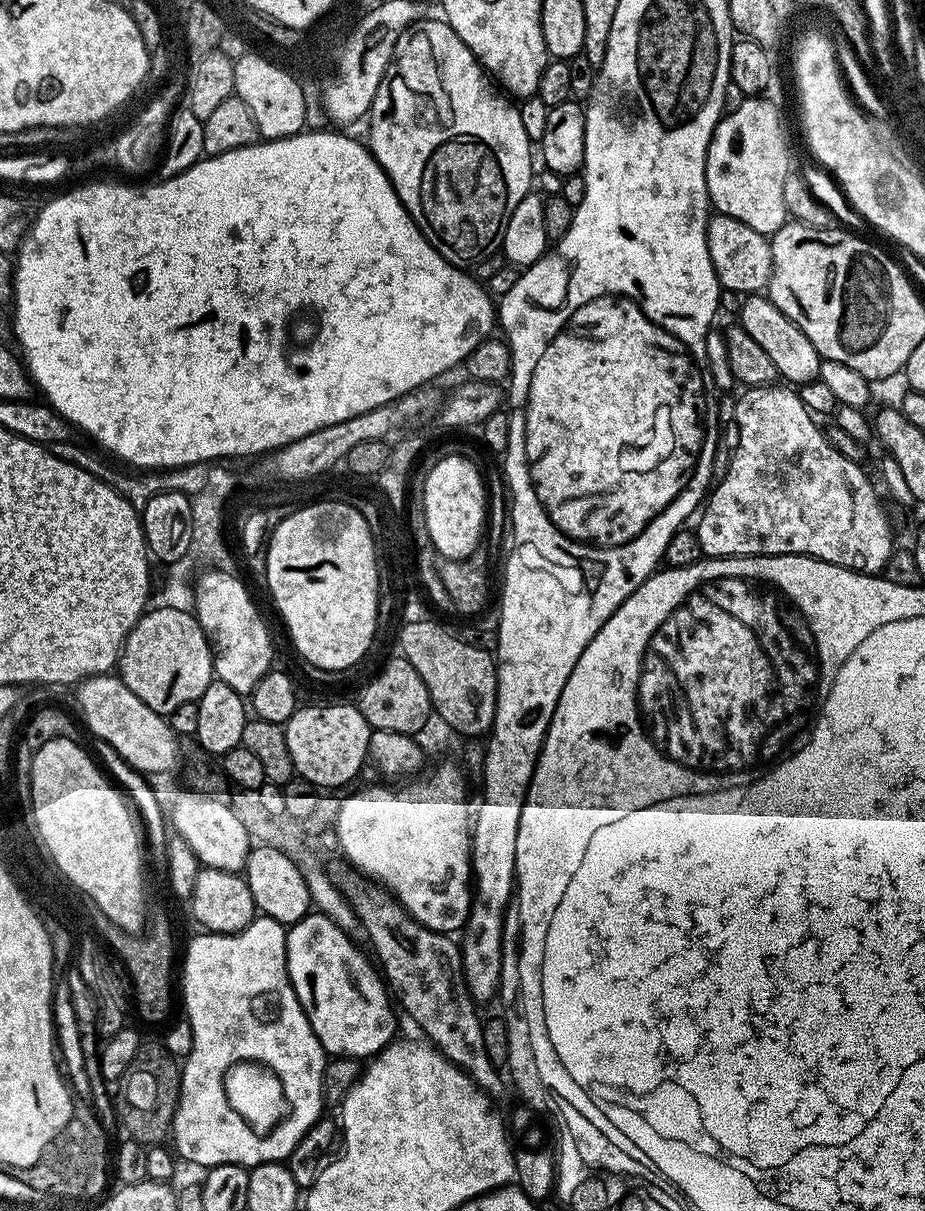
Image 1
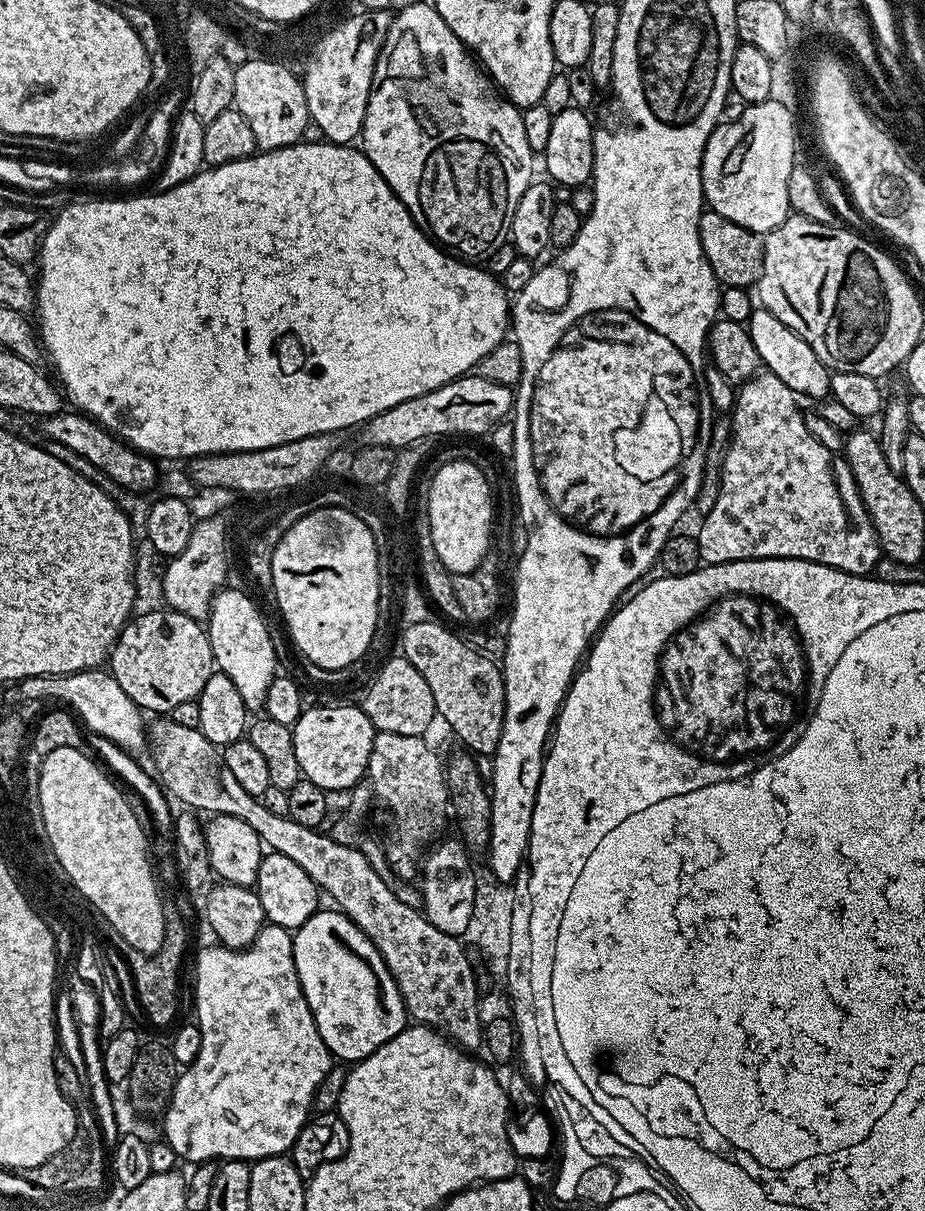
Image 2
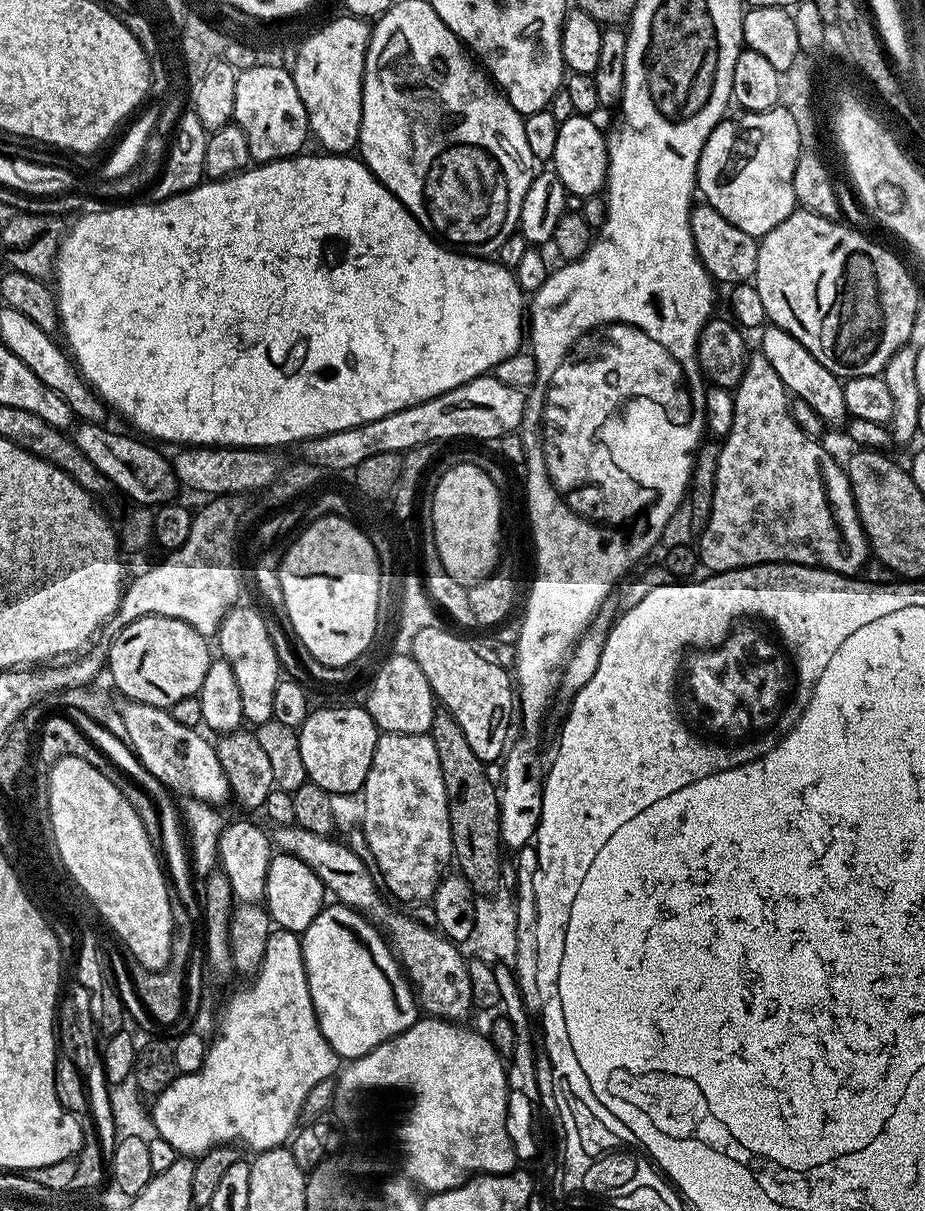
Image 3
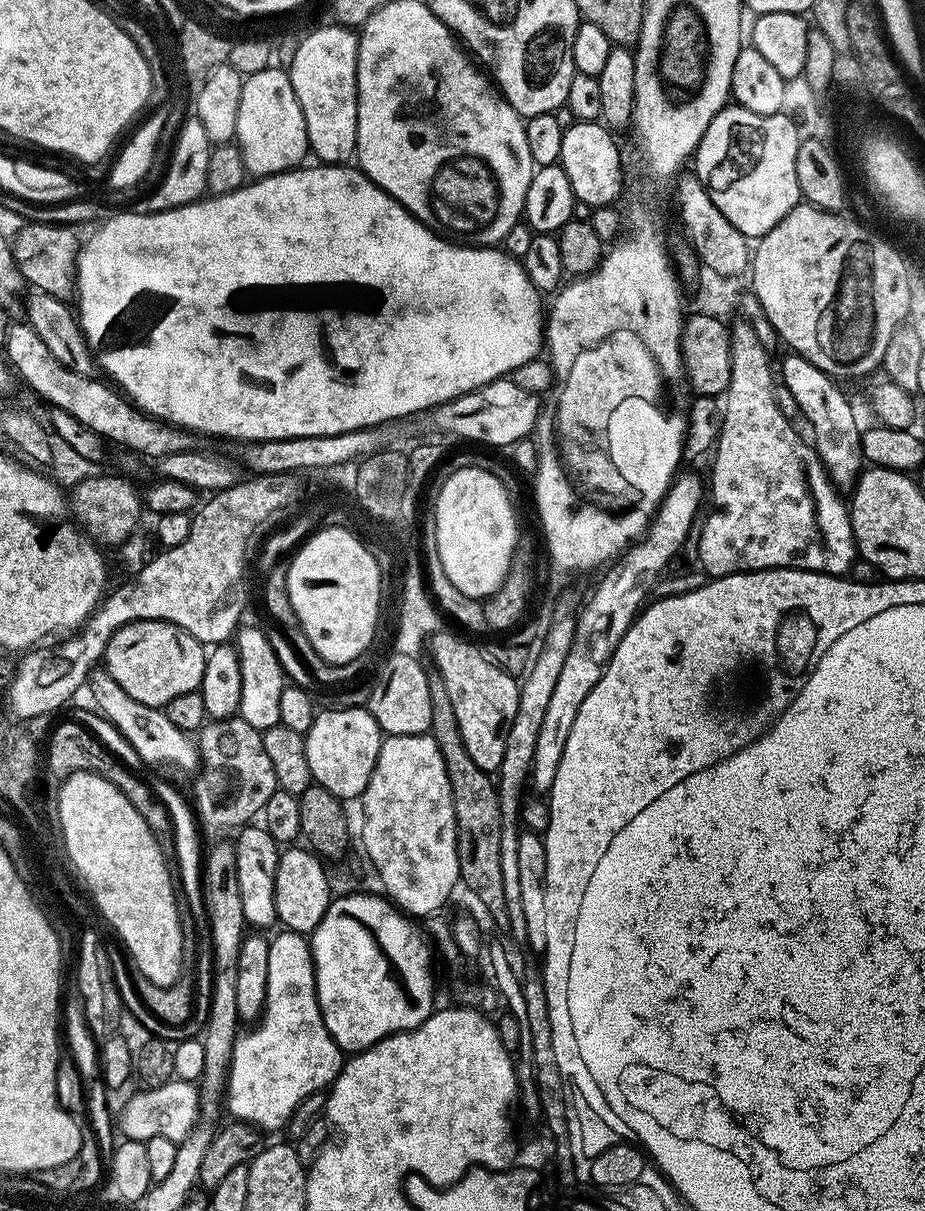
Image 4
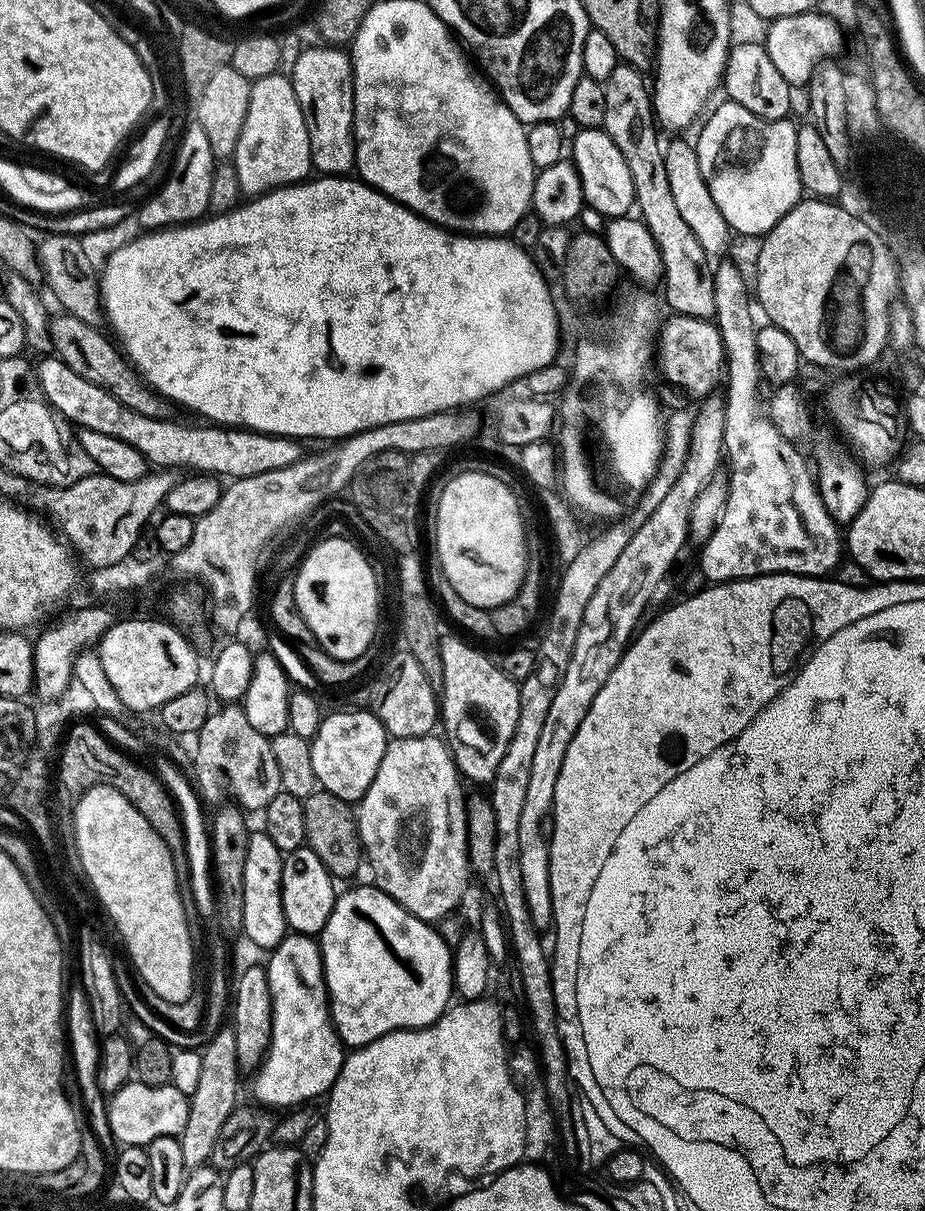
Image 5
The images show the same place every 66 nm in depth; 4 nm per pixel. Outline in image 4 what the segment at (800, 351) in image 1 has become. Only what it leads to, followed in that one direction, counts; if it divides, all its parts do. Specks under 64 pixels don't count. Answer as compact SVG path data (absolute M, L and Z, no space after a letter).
M795 354L778 364L778 376L788 387L794 403L800 407L802 415L808 419L812 427L812 440L814 451L820 455L824 468L828 471L828 479L836 485L837 489L848 490L855 485L862 471L862 457L860 451L861 425L856 425L856 412L852 409L850 401L844 397L833 377L827 376L818 366L814 366L806 358Z

